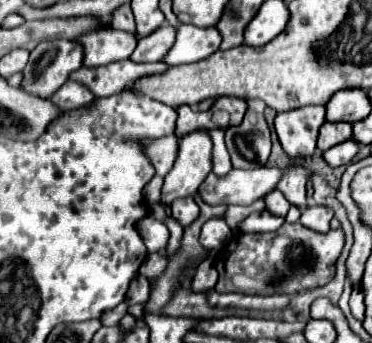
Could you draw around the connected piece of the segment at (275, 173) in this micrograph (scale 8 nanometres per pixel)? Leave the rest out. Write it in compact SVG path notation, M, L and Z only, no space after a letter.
M254 168L254 170L232 170L224 178L208 174L200 184L200 198L206 204L252 204L276 188L284 170L280 168Z

